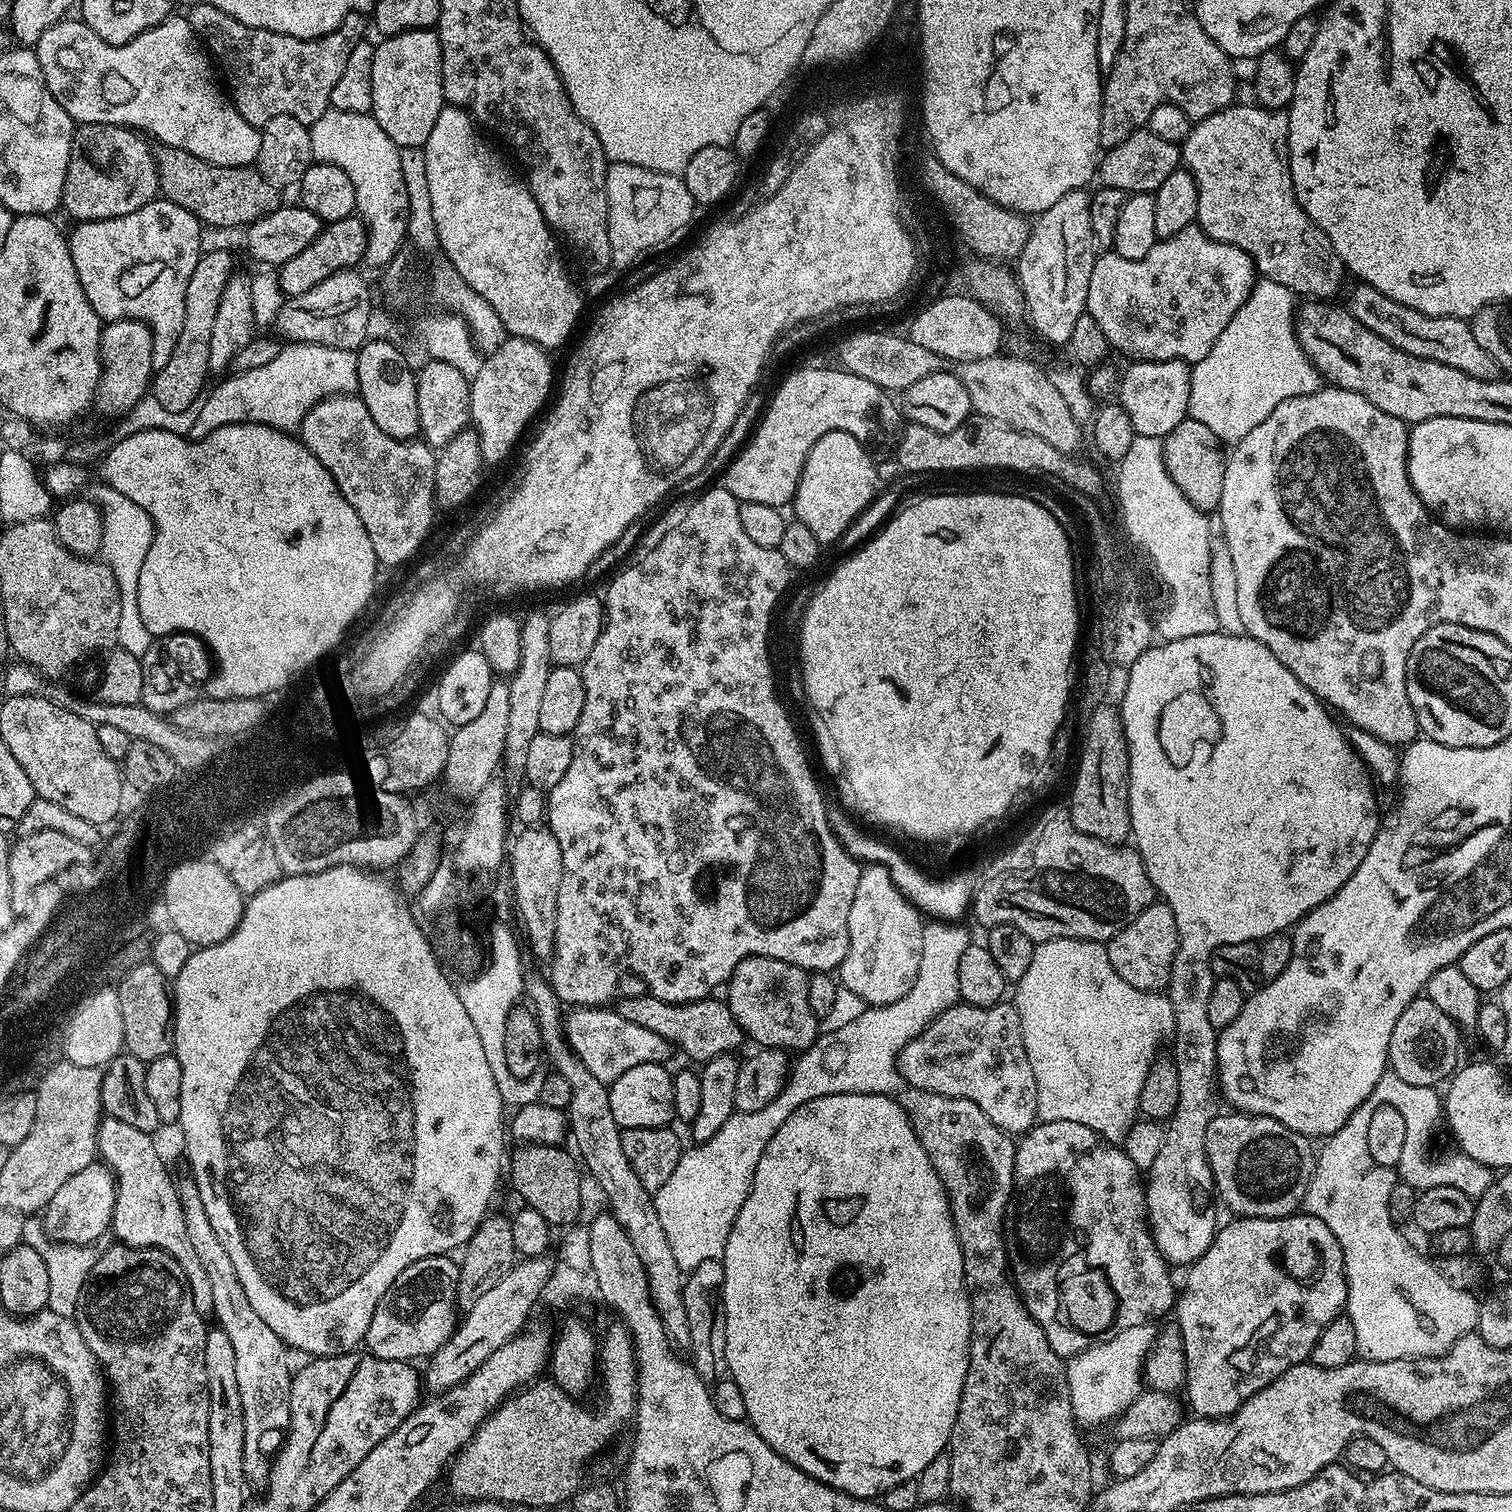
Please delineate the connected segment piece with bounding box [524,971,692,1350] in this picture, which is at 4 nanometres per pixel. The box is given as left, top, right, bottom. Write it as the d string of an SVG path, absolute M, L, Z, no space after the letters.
M529 971L524 977L524 996L532 999L530 1007L542 1030L547 1063L552 1063L554 1071L566 1078L572 1091L570 1106L566 1111L571 1139L576 1139L575 1151L582 1157L587 1175L589 1172L596 1179L597 1186L604 1191L612 1216L618 1218L626 1234L630 1234L630 1243L633 1244L634 1250L638 1250L638 1258L642 1258L642 1270L646 1270L652 1301L666 1326L666 1334L677 1349L691 1349L690 1318L686 1315L684 1301L686 1273L674 1259L674 1250L670 1250L670 1241L667 1240L666 1230L662 1227L662 1218L658 1218L653 1193L648 1192L646 1186L642 1186L638 1174L634 1174L634 1166L630 1166L630 1158L626 1158L626 1150L622 1150L622 1129L618 1122L614 1122L614 1113L610 1111L608 1085L594 1078L594 1074L590 1074L590 1070L572 1053L572 1047L568 1045L566 1012L551 983L545 977L543 980L538 973Z

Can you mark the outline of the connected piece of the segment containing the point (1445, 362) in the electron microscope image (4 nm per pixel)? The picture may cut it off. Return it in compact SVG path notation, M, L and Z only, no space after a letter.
M1363 282L1353 283L1352 293L1348 296L1346 307L1366 330L1374 330L1378 338L1386 338L1390 346L1398 346L1406 350L1406 354L1414 354L1418 358L1426 358L1434 362L1442 362L1442 366L1454 366L1454 370L1462 370L1462 374L1470 374L1470 378L1495 380L1502 369L1482 346L1478 346L1478 338L1474 338L1467 319L1459 320L1453 316L1431 316L1422 314L1422 310L1414 310L1410 306L1402 306L1402 302L1394 302L1386 294L1382 294L1374 286Z

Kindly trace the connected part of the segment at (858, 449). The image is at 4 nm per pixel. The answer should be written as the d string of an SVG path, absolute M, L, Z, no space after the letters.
M849 432L822 434L810 450L806 466L802 466L802 478L791 507L796 508L795 519L810 526L821 545L835 545L877 495L876 464L864 448L867 448L865 441Z

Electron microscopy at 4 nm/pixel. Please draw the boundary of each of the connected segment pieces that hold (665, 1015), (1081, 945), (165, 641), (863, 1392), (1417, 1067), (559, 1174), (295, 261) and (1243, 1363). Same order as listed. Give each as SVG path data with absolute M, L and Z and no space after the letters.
M627 996L615 1001L614 1011L626 1022L635 1022L645 1030L654 1030L654 1034L662 1034L668 1043L680 1048L692 1060L703 1062L721 1056L727 1052L735 1053L746 1037L734 1014L730 1014L727 1003L723 999L689 1000L686 1004L662 1002L662 998L653 996Z
M1058 938L1057 940L1041 940L1036 944L1040 950L1040 1016L1032 1016L1032 1063L1030 1063L1030 1070L1034 1070L1034 1082L1038 1086L1038 1110L1037 1117L1043 1122L1078 1122L1082 1126L1090 1126L1090 1130L1097 1132L1104 1140L1109 1140L1111 1144L1123 1145L1124 1139L1128 1131L1132 1129L1132 1125L1138 1119L1140 1111L1140 1095L1142 1094L1142 1086L1146 1082L1146 1074L1150 1070L1153 1060L1157 1059L1160 1048L1160 1043L1164 1039L1167 1041L1169 1037L1176 1031L1176 1022L1174 1020L1174 1009L1172 1009L1171 1002L1168 1001L1167 995L1158 992L1147 992L1146 990L1138 990L1134 986L1130 986L1130 982L1122 982L1122 978L1118 978L1118 974L1114 970L1114 966L1110 966L1108 961L1107 947L1099 940L1075 940L1074 938Z
M173 632L153 639L150 650L140 657L142 662L142 698L140 703L150 710L170 714L178 706L195 700L205 691L214 672L214 657L200 637L189 632Z
M830 1094L822 1098L814 1098L782 1126L778 1126L778 1134L770 1138L762 1158L758 1158L758 1170L754 1170L754 1182L746 1202L742 1202L742 1210L738 1210L738 1218L734 1218L734 1226L730 1230L730 1238L726 1238L726 1250L722 1257L724 1265L724 1287L722 1289L722 1315L724 1317L724 1341L726 1342L726 1362L728 1363L727 1375L734 1382L738 1382L738 1390L742 1390L742 1398L746 1401L746 1420L751 1424L753 1430L759 1434L786 1462L798 1466L810 1478L814 1478L823 1484L829 1484L831 1488L842 1490L851 1496L857 1496L863 1500L883 1497L890 1486L898 1486L898 1482L914 1480L922 1474L926 1466L934 1458L938 1457L948 1447L948 1439L954 1430L954 1418L958 1414L958 1402L962 1398L962 1386L966 1382L966 1370L968 1369L968 1347L972 1337L972 1307L968 1301L968 1287L964 1281L964 1259L960 1249L960 1239L956 1233L956 1227L952 1221L952 1211L950 1210L950 1201L948 1194L942 1186L942 1178L934 1170L922 1142L918 1142L918 1134L914 1134L912 1118L907 1107L896 1101L892 1096L879 1096L878 1094Z
M1421 994L1402 1010L1394 1034L1390 1036L1388 1051L1388 1068L1402 1082L1410 1082L1410 1086L1430 1086L1436 1088L1443 1085L1457 1071L1456 1059L1460 1056L1461 1029L1426 994Z
M525 1144L523 1146L517 1147L515 1149L517 1152L514 1153L513 1156L511 1153L510 1156L510 1164L512 1160L512 1184L514 1187L516 1187L517 1194L520 1195L522 1199L524 1199L521 1201L523 1201L523 1203L527 1205L527 1207L538 1210L538 1214L542 1214L542 1218L546 1218L548 1220L548 1223L553 1226L559 1226L559 1224L564 1224L563 1226L575 1225L577 1221L579 1221L576 1219L578 1219L580 1216L580 1203L582 1203L584 1200L584 1192L582 1189L580 1189L580 1172L582 1176L581 1165L578 1163L577 1157L573 1155L571 1151L569 1151L570 1153L568 1153L566 1149L567 1147L557 1146L554 1144Z
M353 214L338 222L328 224L318 234L318 238L314 238L314 242L310 246L306 246L306 250L302 250L302 254L290 258L290 262L279 265L280 288L284 291L285 297L306 294L306 290L310 290L314 286L318 286L318 282L330 278L330 274L355 269L356 263L363 256L365 259L369 248L368 226L360 219L359 215Z
M1293 1214L1267 1220L1266 1218L1232 1218L1229 1224L1217 1231L1215 1238L1210 1242L1206 1254L1195 1260L1187 1269L1188 1277L1184 1280L1184 1288L1179 1289L1174 1305L1175 1327L1180 1330L1184 1357L1186 1358L1186 1374L1183 1387L1188 1388L1188 1404L1193 1408L1195 1415L1202 1420L1226 1420L1233 1416L1241 1406L1258 1390L1262 1390L1274 1378L1278 1378L1290 1366L1303 1364L1311 1357L1314 1342L1318 1342L1318 1334L1334 1322L1334 1318L1345 1311L1348 1302L1348 1283L1344 1277L1344 1255L1342 1246L1338 1246L1338 1238L1334 1238L1334 1230L1322 1222L1322 1218L1307 1214Z

